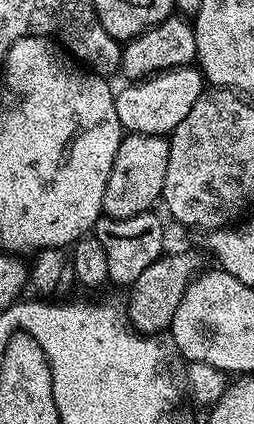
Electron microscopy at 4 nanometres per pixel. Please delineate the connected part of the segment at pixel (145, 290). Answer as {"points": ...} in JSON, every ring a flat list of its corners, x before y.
{"points":[[188,249,185,253,170,253,160,256,154,263,150,263,150,267,146,267,146,271,142,271,142,275,138,275,138,279,134,279,134,283,127,290,128,319,132,328,137,329,140,333,163,334,163,329,165,332,172,324,174,311,178,311,178,303,182,303,182,295,186,291,186,287,199,277,205,268,203,252,200,254]]}

